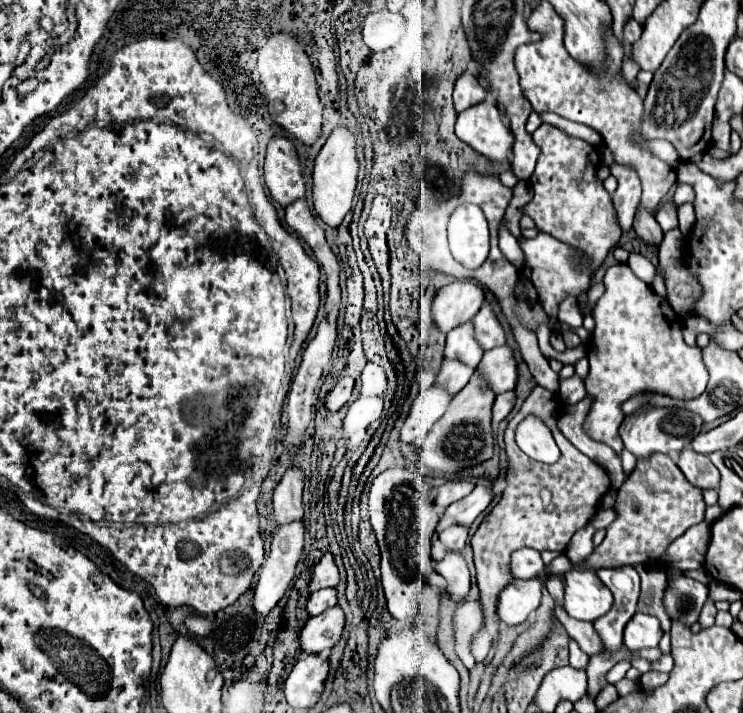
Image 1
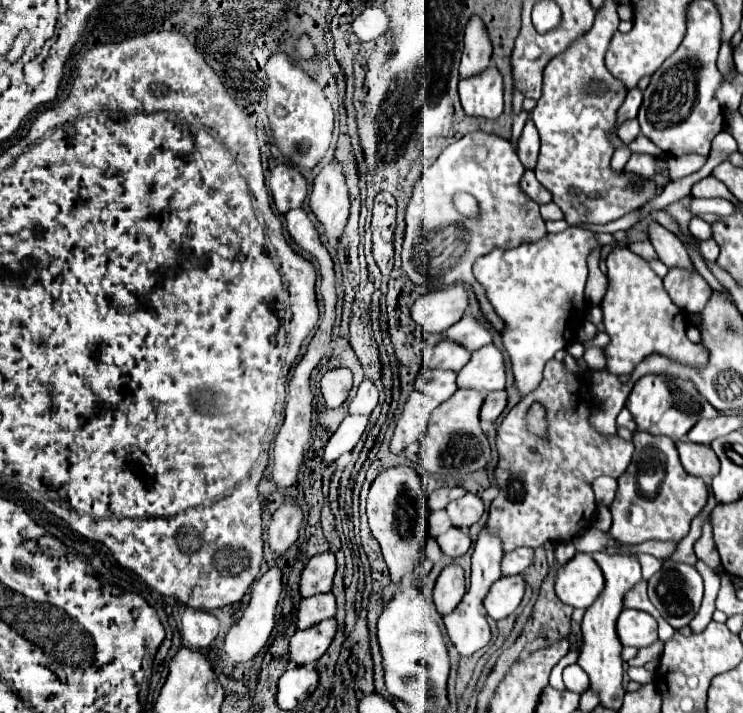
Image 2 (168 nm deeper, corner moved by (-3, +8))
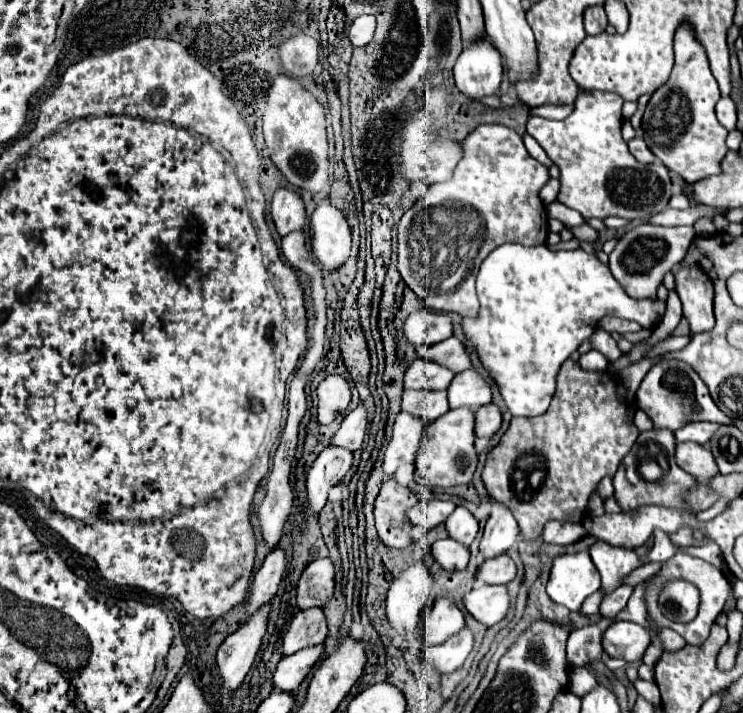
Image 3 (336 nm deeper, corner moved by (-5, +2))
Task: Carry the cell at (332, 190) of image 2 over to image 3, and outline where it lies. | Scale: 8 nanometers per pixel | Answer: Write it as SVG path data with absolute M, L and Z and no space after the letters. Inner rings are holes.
M324 195L312 213L312 249L324 269L338 269L350 255L350 227L340 209Z

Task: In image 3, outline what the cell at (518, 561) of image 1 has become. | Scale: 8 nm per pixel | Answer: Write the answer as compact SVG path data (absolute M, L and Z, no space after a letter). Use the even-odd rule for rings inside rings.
M508 555L484 561L476 571L476 581L486 585L506 585L516 577L516 563Z

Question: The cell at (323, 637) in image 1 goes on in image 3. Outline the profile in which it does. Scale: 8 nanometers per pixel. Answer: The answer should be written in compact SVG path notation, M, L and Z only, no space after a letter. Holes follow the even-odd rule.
M324 643L312 645L310 649L302 649L290 657L284 657L278 663L278 669L272 677L274 685L280 687L282 691L296 691L298 685L304 681L304 677L314 667L314 663L322 657L322 653L324 653Z

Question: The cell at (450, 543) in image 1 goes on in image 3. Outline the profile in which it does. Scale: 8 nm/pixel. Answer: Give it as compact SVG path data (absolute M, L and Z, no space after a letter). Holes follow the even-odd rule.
M450 537L436 541L432 545L432 555L442 565L442 569L446 569L446 571L466 569L468 559L470 559L468 547L458 543L458 541L454 541L454 539L450 539Z

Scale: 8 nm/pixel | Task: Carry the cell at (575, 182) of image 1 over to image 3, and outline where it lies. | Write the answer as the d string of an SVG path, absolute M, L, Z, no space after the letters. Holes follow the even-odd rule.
M578 91L574 113L562 121L544 117L528 119L528 133L540 143L552 163L560 169L558 201L576 209L584 219L648 219L660 213L672 195L668 169L656 159L654 165L642 165L630 157L628 145L620 135L622 97L602 91Z

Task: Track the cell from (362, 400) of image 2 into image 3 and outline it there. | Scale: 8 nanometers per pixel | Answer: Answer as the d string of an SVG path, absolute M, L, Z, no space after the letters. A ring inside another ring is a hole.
M360 403L354 411L350 411L344 417L344 421L342 421L340 431L334 435L332 445L340 445L340 447L346 447L350 451L360 449L364 433L366 433L366 427L368 427L366 415L368 413L366 413L366 405L364 403Z

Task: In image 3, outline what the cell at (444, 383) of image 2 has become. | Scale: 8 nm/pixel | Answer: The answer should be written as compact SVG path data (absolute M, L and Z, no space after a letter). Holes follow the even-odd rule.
M426 389L404 391L402 411L422 417L426 425L432 423L436 417L444 415L448 409L450 409L450 405L448 405L446 391L426 391Z

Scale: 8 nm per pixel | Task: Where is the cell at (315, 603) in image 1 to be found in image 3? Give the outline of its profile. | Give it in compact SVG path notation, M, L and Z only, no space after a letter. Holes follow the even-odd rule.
M306 609L296 613L292 619L286 635L284 635L284 655L292 655L308 645L322 643L328 635L328 623L324 611L318 609Z

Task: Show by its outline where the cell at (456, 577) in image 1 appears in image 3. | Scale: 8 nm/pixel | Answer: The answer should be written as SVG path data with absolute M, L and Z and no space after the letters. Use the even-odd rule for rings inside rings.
M442 595L434 601L432 613L426 621L426 645L440 645L464 627L464 615L452 601L452 597Z

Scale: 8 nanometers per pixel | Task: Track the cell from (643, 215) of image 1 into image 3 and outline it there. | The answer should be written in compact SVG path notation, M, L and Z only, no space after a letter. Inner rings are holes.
M676 265L672 269L676 279L676 293L682 301L684 317L690 323L692 333L702 333L714 327L714 287L712 281L698 269L698 265Z

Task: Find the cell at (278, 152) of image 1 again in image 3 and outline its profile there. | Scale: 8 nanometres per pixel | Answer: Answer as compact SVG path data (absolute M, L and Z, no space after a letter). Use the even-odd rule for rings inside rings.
M278 189L272 197L270 205L272 221L278 229L278 233L284 237L294 229L302 229L306 221L306 209L302 197L294 189Z

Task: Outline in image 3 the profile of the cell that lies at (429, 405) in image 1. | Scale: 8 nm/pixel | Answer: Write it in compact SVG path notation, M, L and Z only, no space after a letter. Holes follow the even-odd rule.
M398 413L394 421L394 433L384 453L384 473L394 475L404 463L414 463L420 439L424 433L424 421L420 417L410 417L410 413Z

